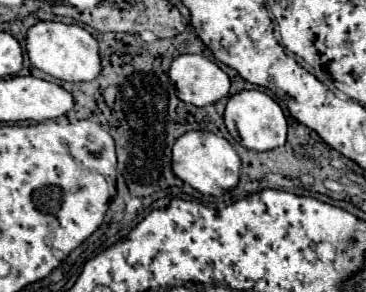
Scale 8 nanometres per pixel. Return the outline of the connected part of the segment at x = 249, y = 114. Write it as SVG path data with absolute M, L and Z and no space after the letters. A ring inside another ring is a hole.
M242 90L234 96L230 96L226 110L224 110L224 122L228 132L236 138L236 132L240 136L240 144L256 150L256 152L266 152L282 146L286 142L286 116L282 108L262 90Z

